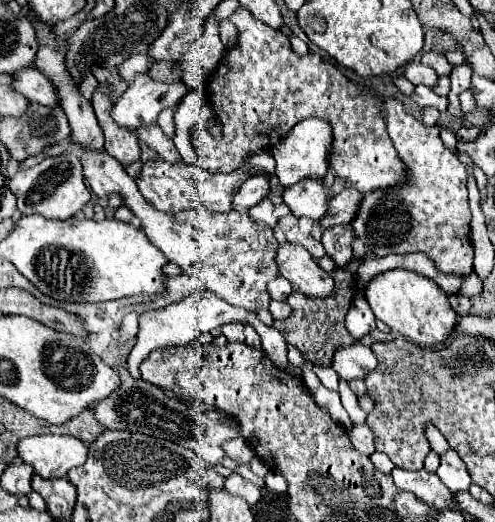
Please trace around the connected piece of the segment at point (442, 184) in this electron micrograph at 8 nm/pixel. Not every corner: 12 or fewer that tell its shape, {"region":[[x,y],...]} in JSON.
{"region":[[379,97],[409,179],[351,223],[375,255],[473,271],[467,169],[401,101]]}

